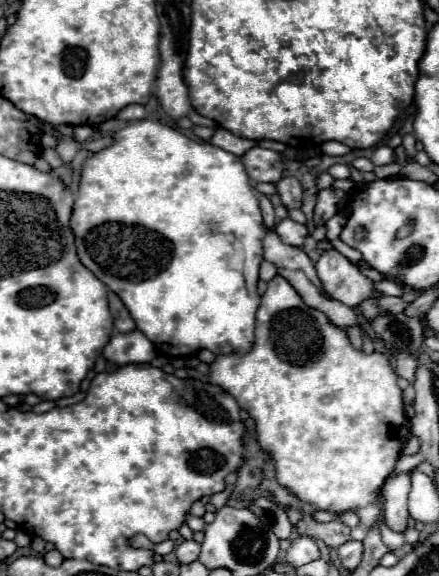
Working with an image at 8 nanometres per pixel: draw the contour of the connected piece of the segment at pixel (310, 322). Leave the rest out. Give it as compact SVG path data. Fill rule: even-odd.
M275 276L275 280L271 280L267 284L267 292L261 298L261 306L257 310L257 324L255 324L255 342L253 348L247 354L229 354L229 356L217 356L215 362L211 364L211 376L209 376L211 384L221 386L225 392L229 392L241 408L245 408L253 420L257 422L257 440L261 444L263 450L273 454L273 462L275 462L275 470L277 470L277 482L285 488L289 488L297 498L301 498L303 502L315 504L321 510L329 510L329 512L345 512L345 510L353 510L359 514L361 524L363 526L371 526L377 518L383 516L381 512L381 502L375 500L377 490L383 486L383 482L387 480L387 476L391 474L397 456L403 448L403 442L409 436L409 420L403 412L403 398L401 398L401 390L397 386L397 374L393 372L387 354L383 352L373 352L373 354L365 354L365 352L357 352L351 348L347 332L341 328L335 328L327 316L323 316L323 312L307 308L307 304L303 304L301 296L295 292L295 288L283 278L283 276Z

